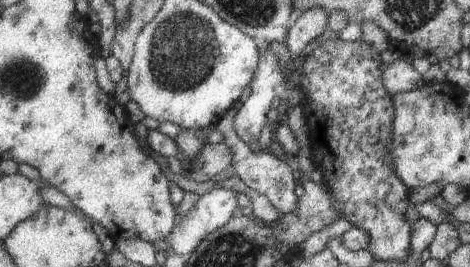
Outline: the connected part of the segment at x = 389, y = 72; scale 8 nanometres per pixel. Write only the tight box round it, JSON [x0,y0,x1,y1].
[384,59,424,96]

